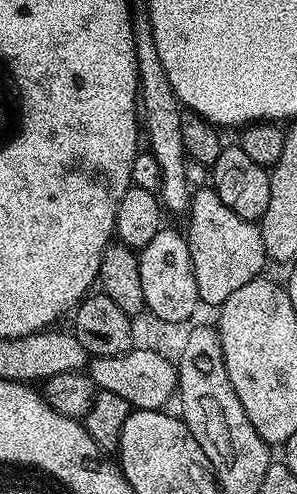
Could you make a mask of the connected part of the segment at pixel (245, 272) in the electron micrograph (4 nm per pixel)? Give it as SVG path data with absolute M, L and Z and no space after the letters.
M205 185L192 192L189 209L189 252L191 265L195 273L197 297L213 309L220 308L222 303L235 293L235 289L247 285L247 281L258 278L267 264L265 246L261 236L261 228L257 223L248 223L243 217L235 217L223 201L219 201L212 186Z

